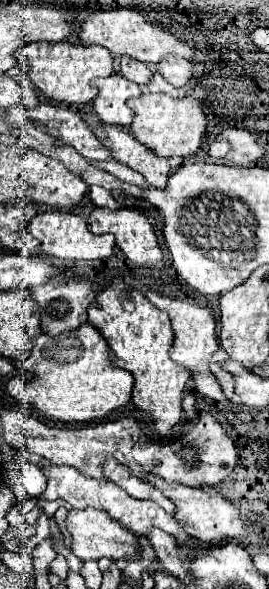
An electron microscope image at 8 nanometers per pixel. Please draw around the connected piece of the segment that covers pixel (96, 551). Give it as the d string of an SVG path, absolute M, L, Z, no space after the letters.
M70 509L66 517L66 527L72 535L72 545L74 545L74 555L80 557L82 561L98 561L102 557L110 557L114 561L140 561L142 559L142 545L134 537L132 531L124 529L118 521L114 521L106 511L98 509Z

